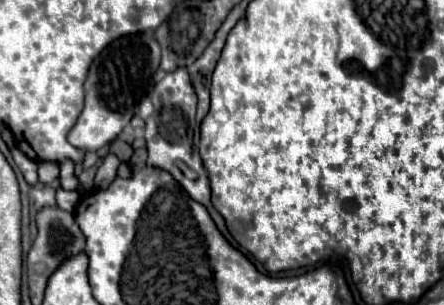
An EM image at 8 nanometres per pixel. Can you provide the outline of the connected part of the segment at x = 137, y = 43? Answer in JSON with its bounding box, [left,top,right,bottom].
[68,33,160,151]

